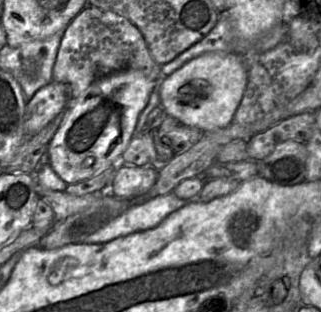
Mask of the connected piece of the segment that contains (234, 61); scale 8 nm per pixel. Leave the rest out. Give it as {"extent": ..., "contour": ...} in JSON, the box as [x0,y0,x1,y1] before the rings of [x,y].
{"extent":[160,52,247,132],"contour":[[[237,52],[202,54],[166,76],[161,83],[160,105],[166,115],[202,132],[228,126],[242,100],[247,85],[247,62]]]}

